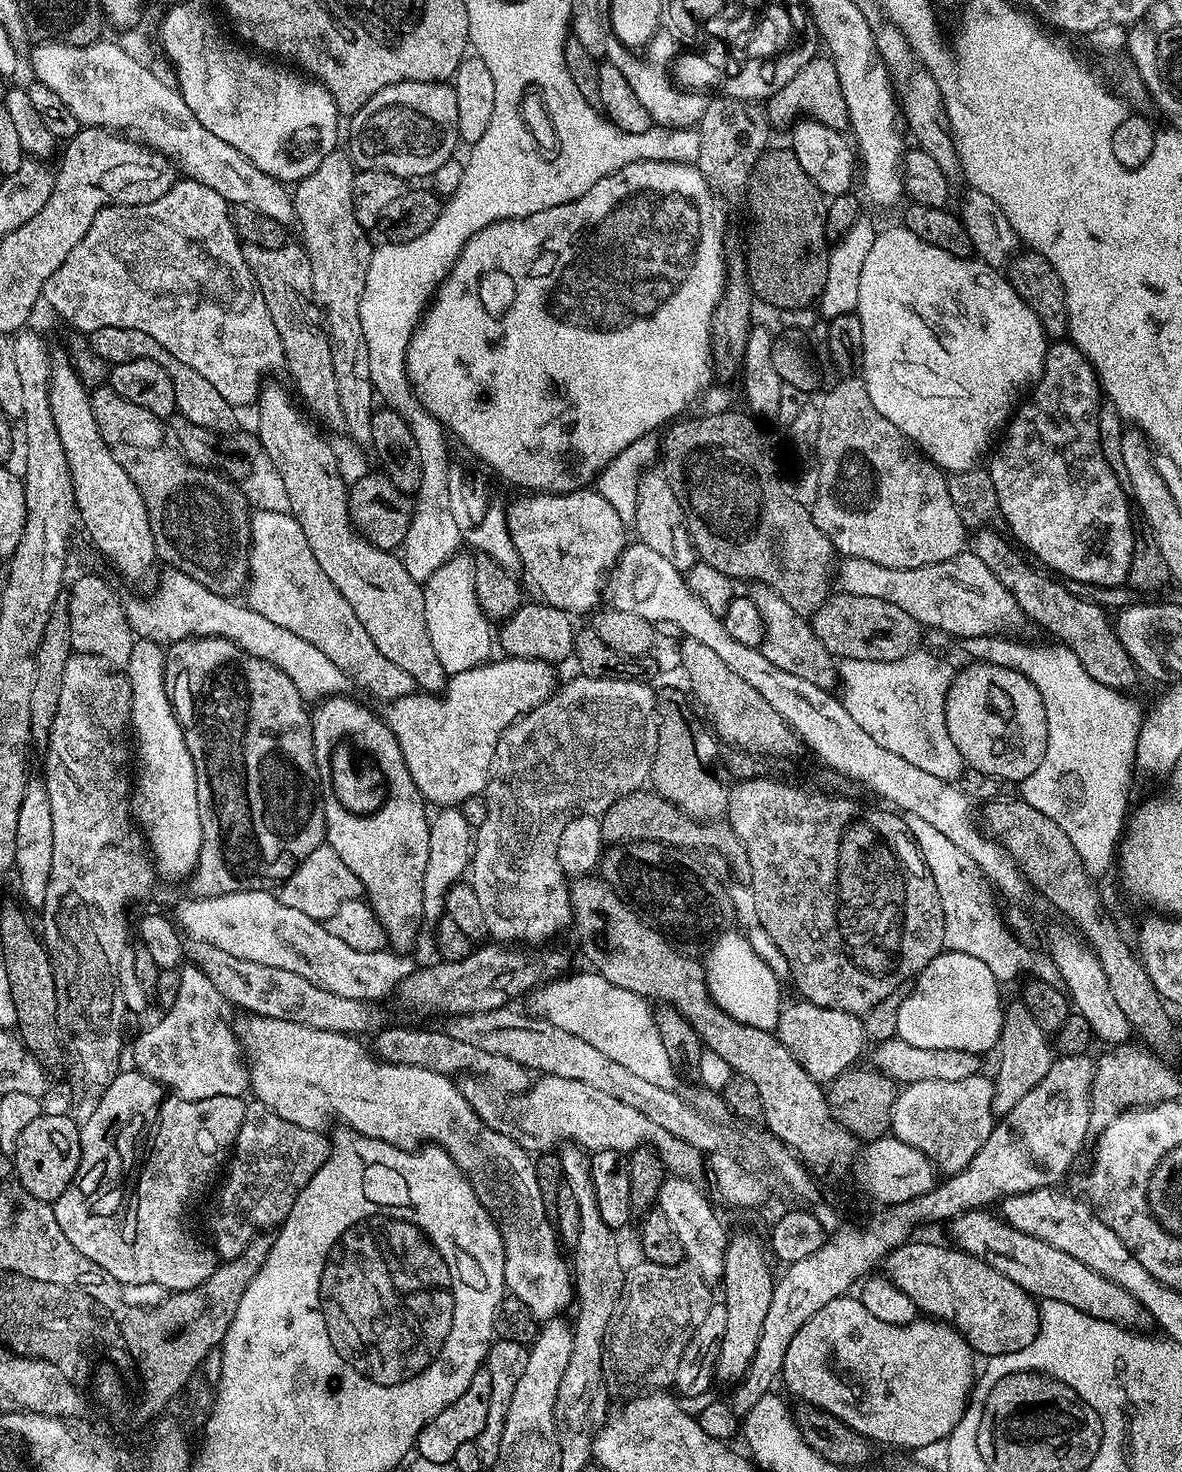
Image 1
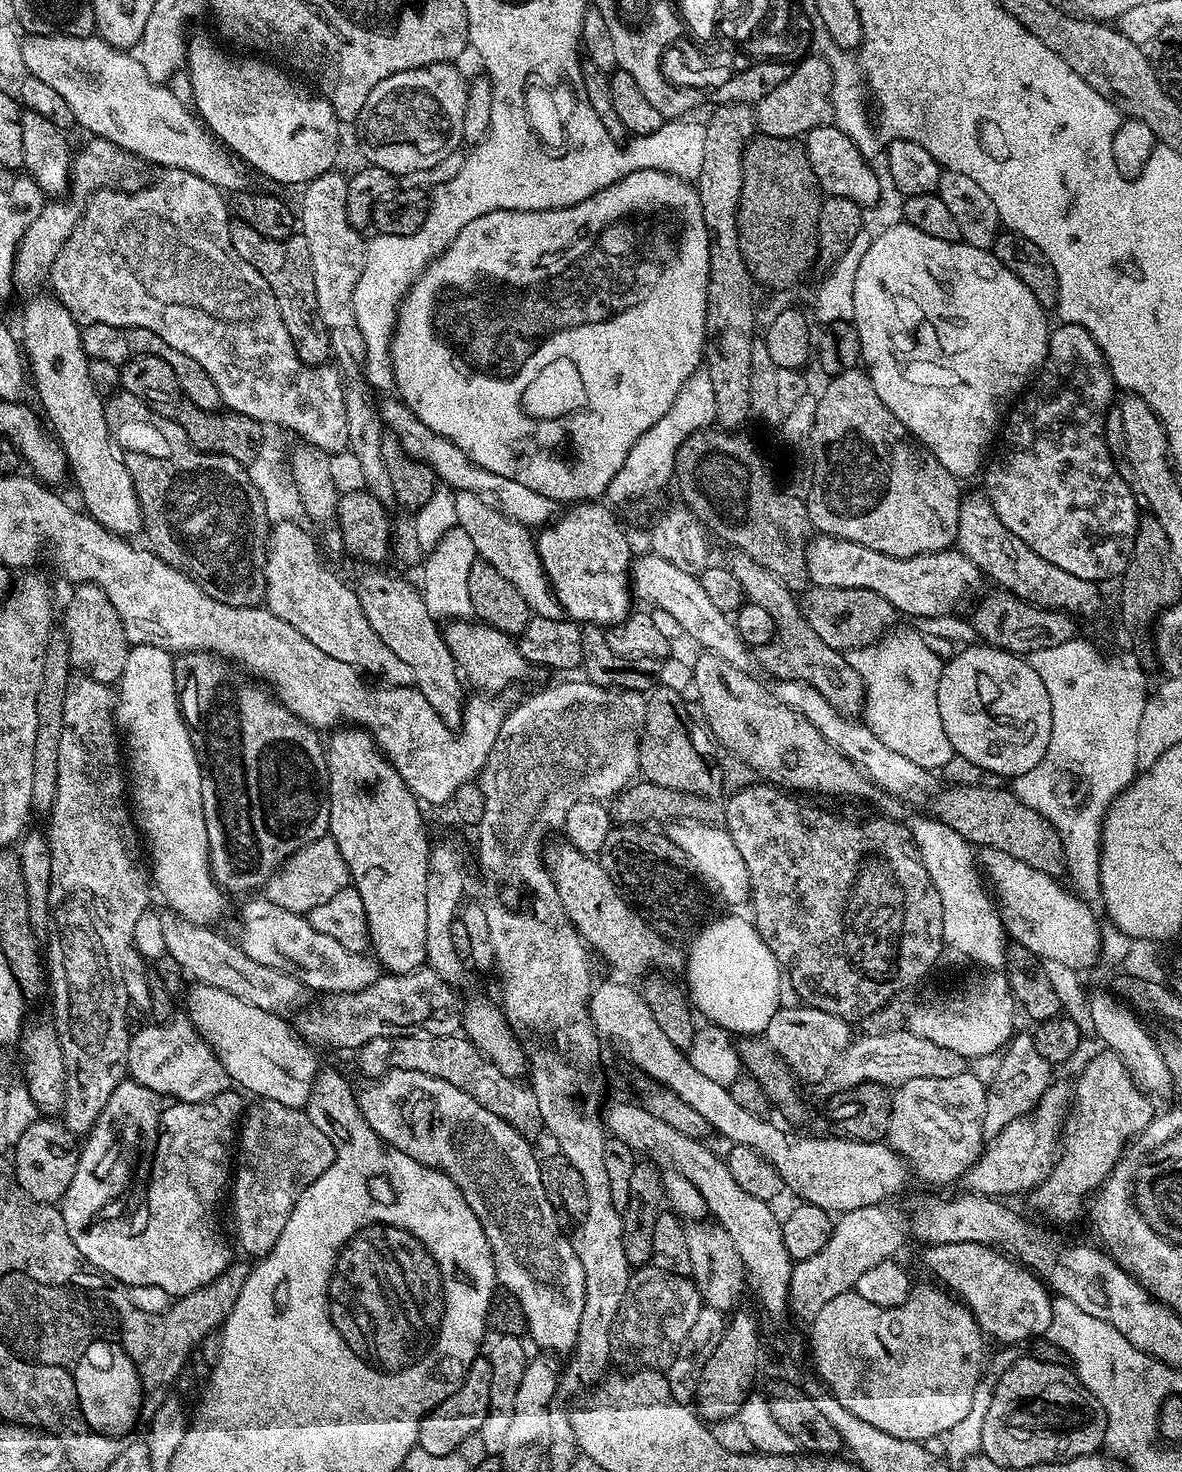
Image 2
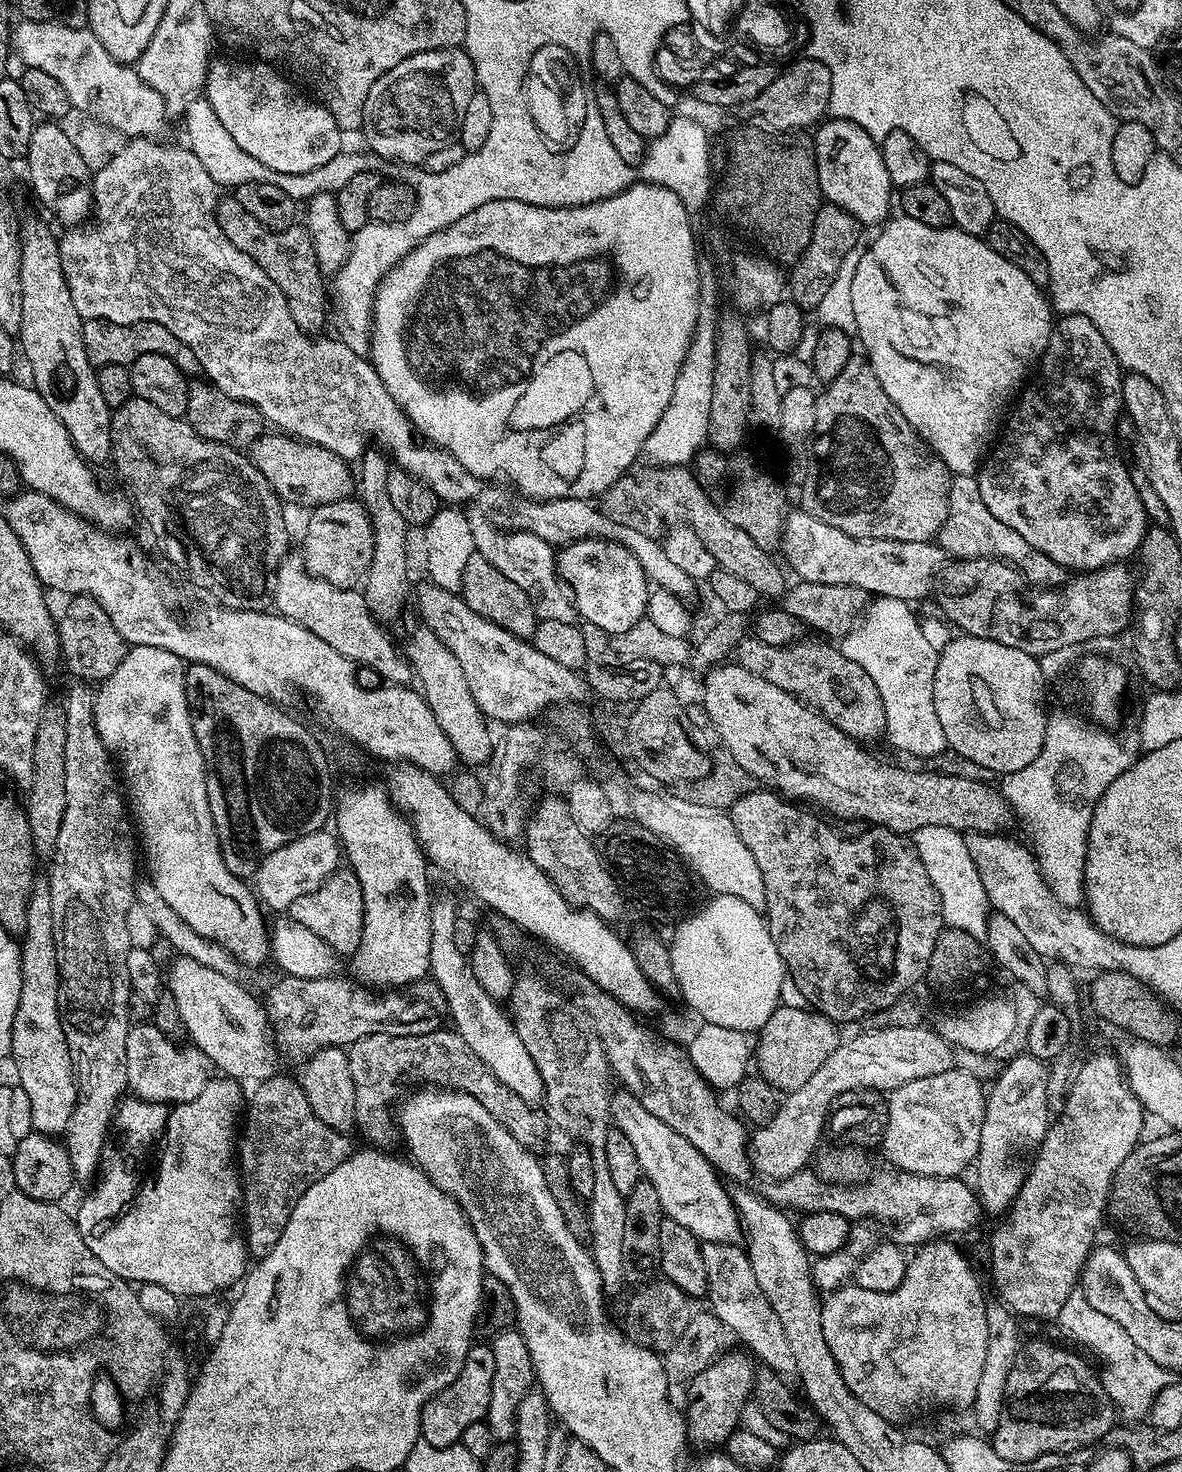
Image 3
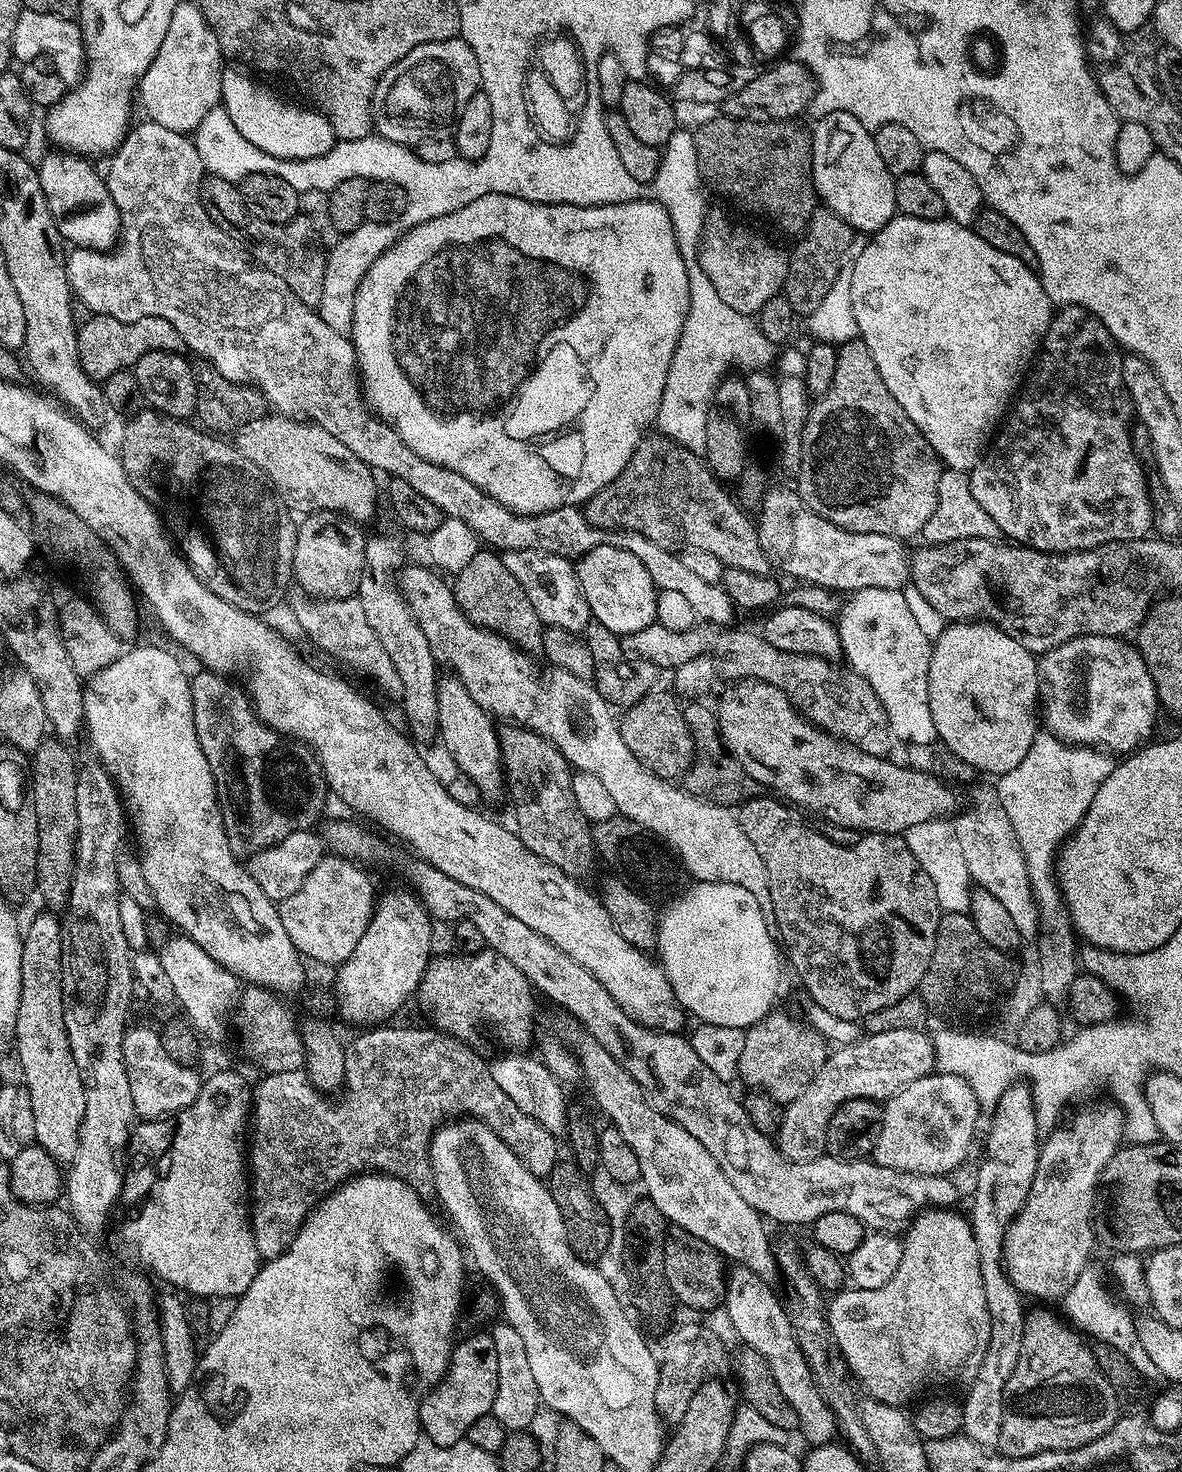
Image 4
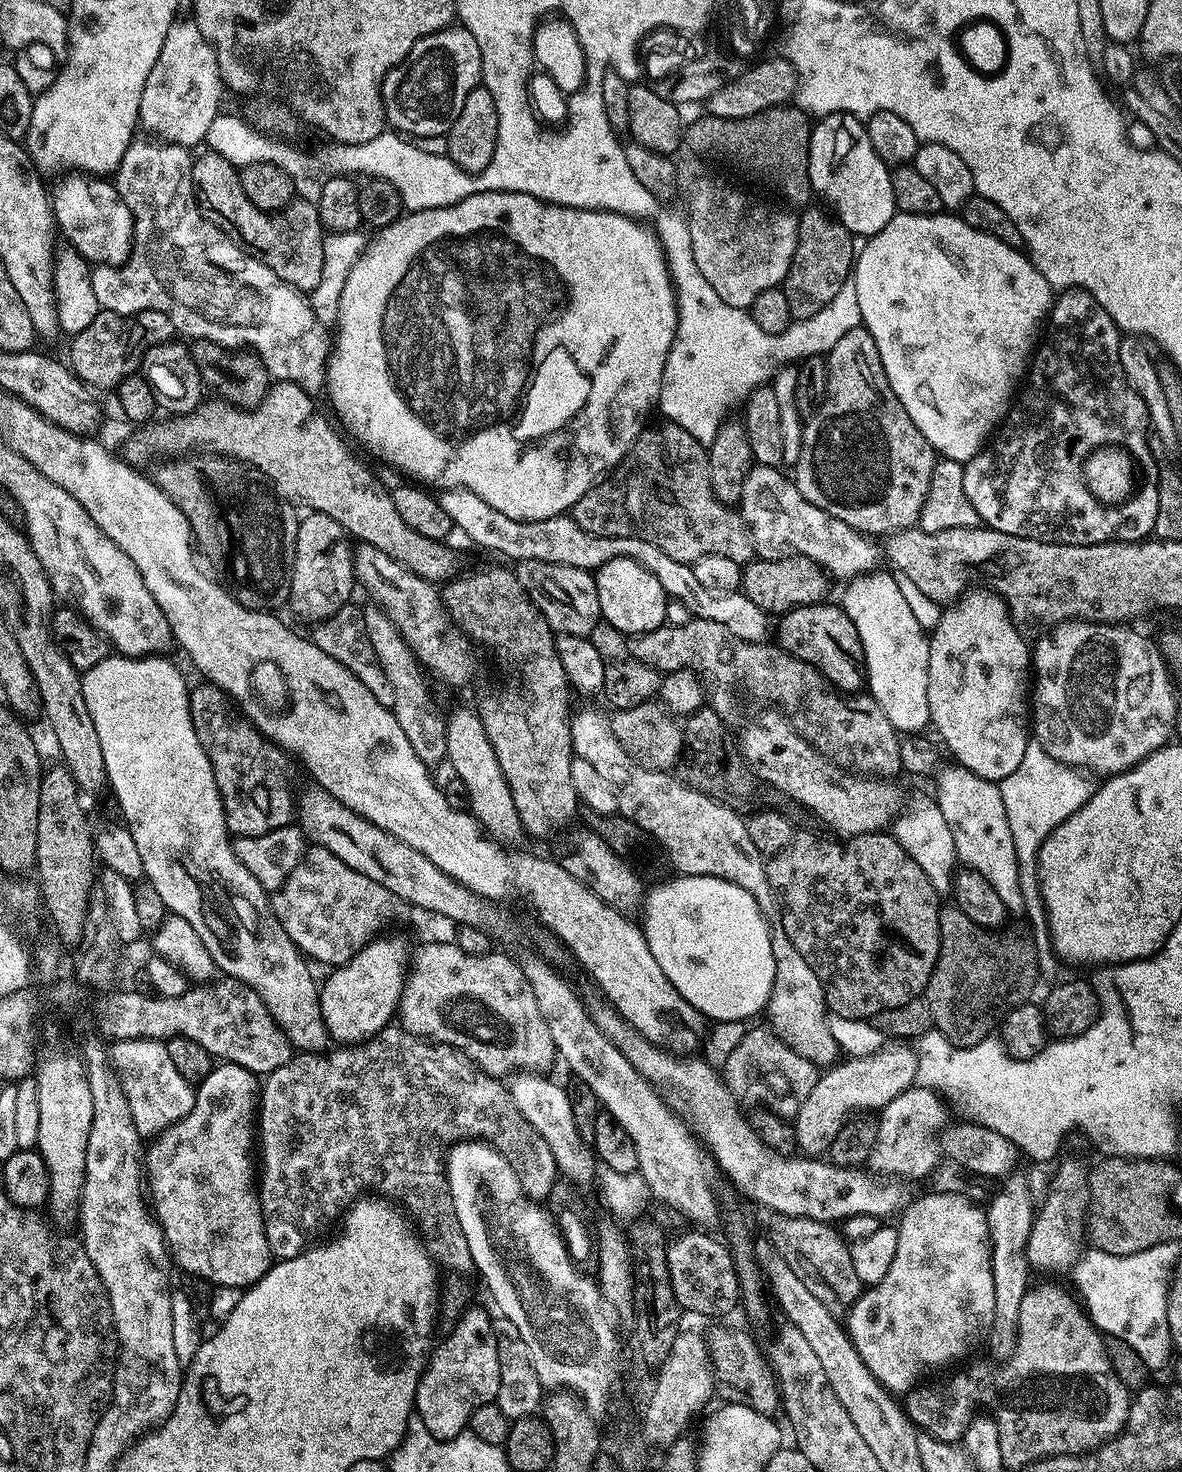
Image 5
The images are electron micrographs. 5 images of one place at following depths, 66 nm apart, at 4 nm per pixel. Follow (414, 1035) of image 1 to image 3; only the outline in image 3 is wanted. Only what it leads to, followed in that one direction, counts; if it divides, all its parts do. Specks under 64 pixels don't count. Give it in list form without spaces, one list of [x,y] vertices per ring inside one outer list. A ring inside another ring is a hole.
[[[455,1030],[417,1036],[370,1034],[370,1038],[362,1038],[350,1045],[347,1053],[350,1074],[356,1087],[355,1123],[372,1139],[369,1141],[380,1142],[376,1140],[386,1139],[392,1128],[394,1132],[393,1121],[392,1124],[388,1121],[388,1107],[399,1094],[400,1084],[407,1080],[416,1085],[470,1094],[482,1102],[482,1106],[486,1106],[486,1110],[490,1110],[490,1114],[494,1114],[494,1118],[498,1118],[498,1122],[502,1122],[502,1126],[506,1126],[506,1130],[510,1130],[510,1134],[514,1134],[514,1138],[518,1138],[518,1142],[522,1142],[522,1146],[529,1150],[542,1147],[550,1131],[548,1120],[533,1105],[518,1098],[510,1086],[502,1086],[502,1082],[498,1082],[498,1078],[494,1078],[494,1074],[484,1065],[482,1058],[470,1050],[470,1046]]]

